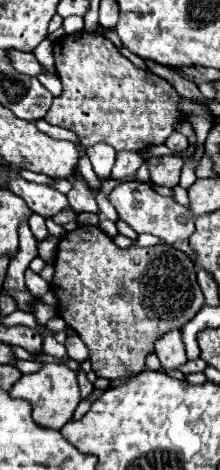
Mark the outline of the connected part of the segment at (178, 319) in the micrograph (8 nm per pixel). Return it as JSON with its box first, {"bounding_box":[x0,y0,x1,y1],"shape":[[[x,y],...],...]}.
{"bounding_box":[52,226,204,380],"shape":[[[78,226],[60,240],[54,266],[56,274],[52,288],[60,300],[58,314],[86,344],[96,376],[108,380],[142,372],[146,354],[154,350],[156,338],[172,328],[182,328],[204,306],[204,294],[196,282],[194,262],[188,254],[168,244],[148,248],[132,244],[130,248],[118,248],[100,226]]]}

